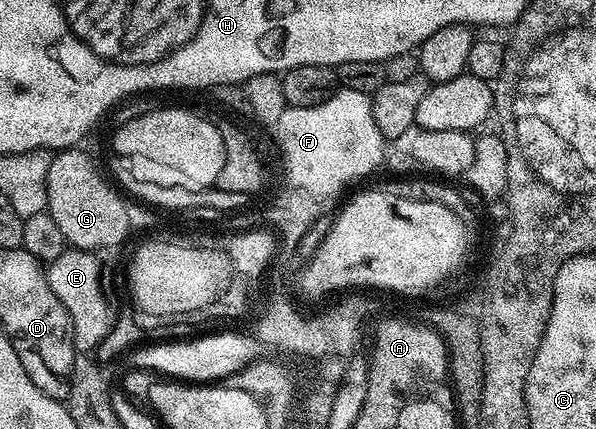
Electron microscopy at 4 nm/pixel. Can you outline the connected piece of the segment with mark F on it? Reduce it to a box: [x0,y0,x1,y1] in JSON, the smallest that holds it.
[276,89,382,184]

